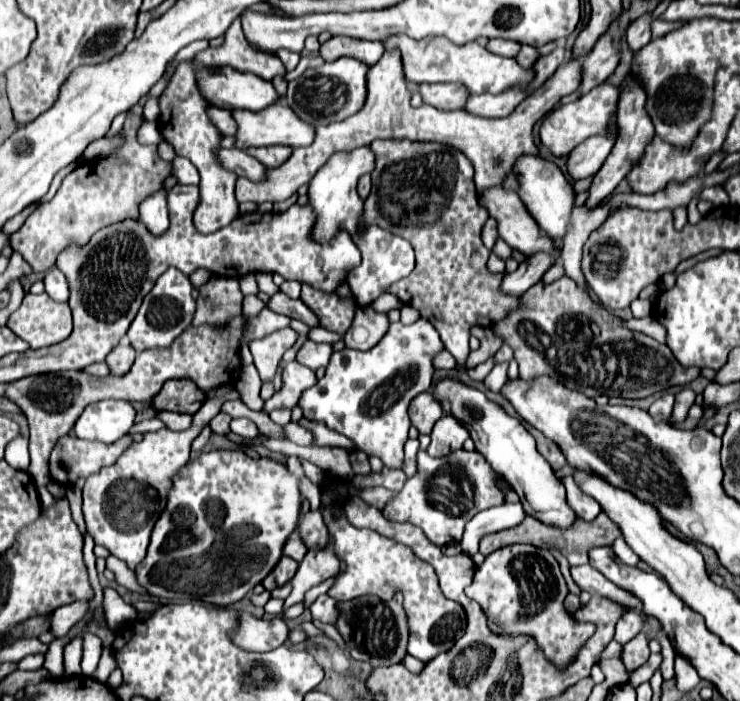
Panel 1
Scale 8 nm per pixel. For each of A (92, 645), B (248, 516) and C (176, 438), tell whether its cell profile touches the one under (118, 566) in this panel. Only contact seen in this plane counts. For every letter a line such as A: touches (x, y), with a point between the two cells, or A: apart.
A: apart
B: touches (140, 584)
C: touches (124, 562)

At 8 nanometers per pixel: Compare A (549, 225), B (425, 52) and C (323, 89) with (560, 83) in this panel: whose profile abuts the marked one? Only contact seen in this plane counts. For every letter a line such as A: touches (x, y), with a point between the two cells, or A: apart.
A: touches (525, 154)
B: touches (401, 63)
C: touches (355, 112)

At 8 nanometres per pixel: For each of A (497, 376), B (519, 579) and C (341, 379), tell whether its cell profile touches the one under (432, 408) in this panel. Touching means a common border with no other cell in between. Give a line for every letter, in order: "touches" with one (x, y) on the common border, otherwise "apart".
A: apart
B: apart
C: touches (409, 406)

